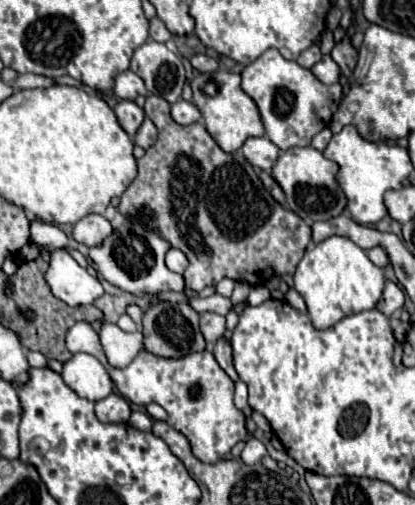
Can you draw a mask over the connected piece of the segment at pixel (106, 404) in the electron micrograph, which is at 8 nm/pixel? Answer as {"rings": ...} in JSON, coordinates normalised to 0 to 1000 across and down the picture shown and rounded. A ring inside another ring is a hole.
{"rings":[[[263,780],[248,792],[229,796],[229,820],[243,836],[267,836],[267,840],[301,840],[311,832],[316,808],[301,788],[282,780]]]}

